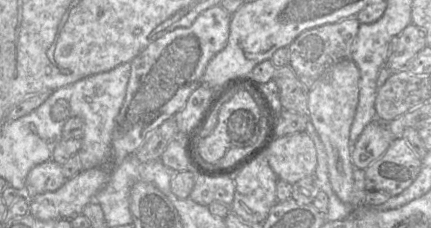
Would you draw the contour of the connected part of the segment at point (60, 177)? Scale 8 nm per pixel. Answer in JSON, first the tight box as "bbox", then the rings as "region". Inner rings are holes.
{"bbox":[25,159,66,198],"region":[[[50,159],[30,170],[26,178],[25,188],[31,198],[58,190],[66,180],[62,165]]]}

